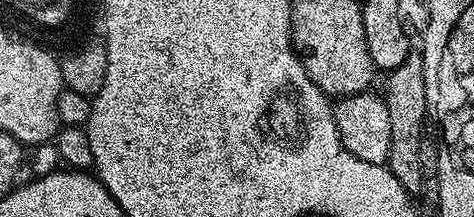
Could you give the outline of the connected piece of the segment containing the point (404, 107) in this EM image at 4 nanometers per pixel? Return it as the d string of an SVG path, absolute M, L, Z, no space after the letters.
M409 50L406 61L398 69L387 72L388 84L382 90L386 110L390 113L390 153L387 167L394 177L407 189L408 194L419 196L420 186L426 183L419 160L419 146L425 141L424 119L429 118L426 101L426 77L424 76L424 57L419 50Z

